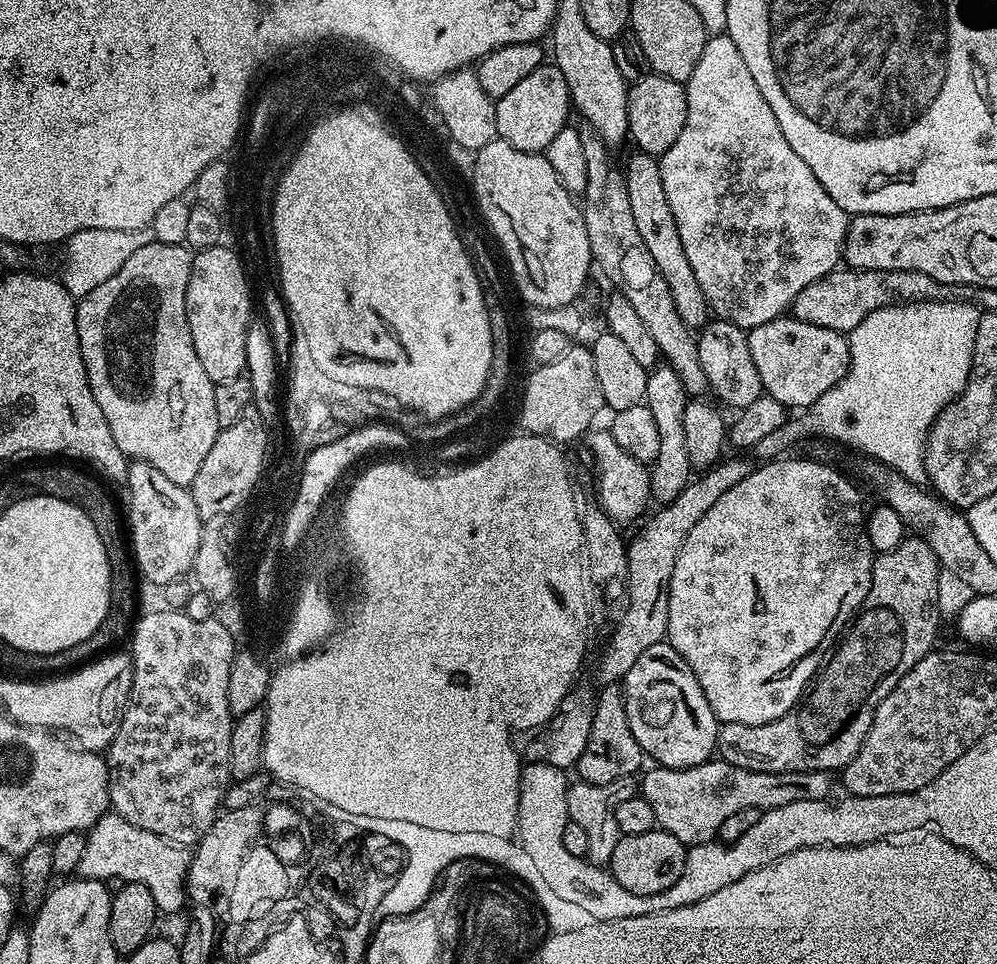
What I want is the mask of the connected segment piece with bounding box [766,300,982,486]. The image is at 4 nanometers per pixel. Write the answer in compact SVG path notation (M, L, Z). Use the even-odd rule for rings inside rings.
M910 300L902 304L891 304L885 308L874 310L874 314L870 314L861 324L854 326L852 332L847 333L848 349L850 350L848 373L834 387L826 390L826 394L822 394L822 398L818 398L818 402L814 402L810 407L803 409L799 413L800 420L789 419L778 430L774 430L774 434L770 434L770 438L766 441L766 448L776 452L772 454L784 454L787 453L784 451L791 444L799 442L800 436L806 434L810 436L826 436L830 440L838 440L842 444L849 444L850 447L865 452L866 455L872 456L868 458L871 458L875 463L882 464L885 468L890 468L893 472L902 474L902 478L906 478L912 484L927 485L928 475L924 465L924 447L928 441L928 431L932 429L932 423L936 421L936 415L950 401L956 399L965 386L968 385L968 375L972 372L972 359L974 358L974 342L978 334L978 322L981 315L981 309L975 303L967 300Z

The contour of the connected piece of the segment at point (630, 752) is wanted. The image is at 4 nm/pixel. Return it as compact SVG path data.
M619 683L606 684L599 690L594 724L590 726L590 742L586 742L586 750L582 750L582 758L578 758L574 772L586 784L627 781L628 776L641 771L640 763L645 763L646 757L638 746L638 738L634 738L634 733L630 731L630 722L626 722L623 687Z

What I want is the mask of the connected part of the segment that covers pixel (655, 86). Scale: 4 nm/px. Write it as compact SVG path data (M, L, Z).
M649 74L635 81L628 89L628 134L633 144L639 151L654 157L663 156L674 142L678 142L678 134L682 134L682 126L686 126L688 113L688 89L679 80L671 80L665 76Z

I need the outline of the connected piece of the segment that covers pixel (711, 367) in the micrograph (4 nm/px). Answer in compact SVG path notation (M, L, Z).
M712 318L699 329L696 345L698 362L708 379L711 395L721 405L729 404L733 410L739 410L750 406L750 402L762 395L764 387L758 378L758 370L754 367L754 358L750 358L748 332L745 329L728 320Z

